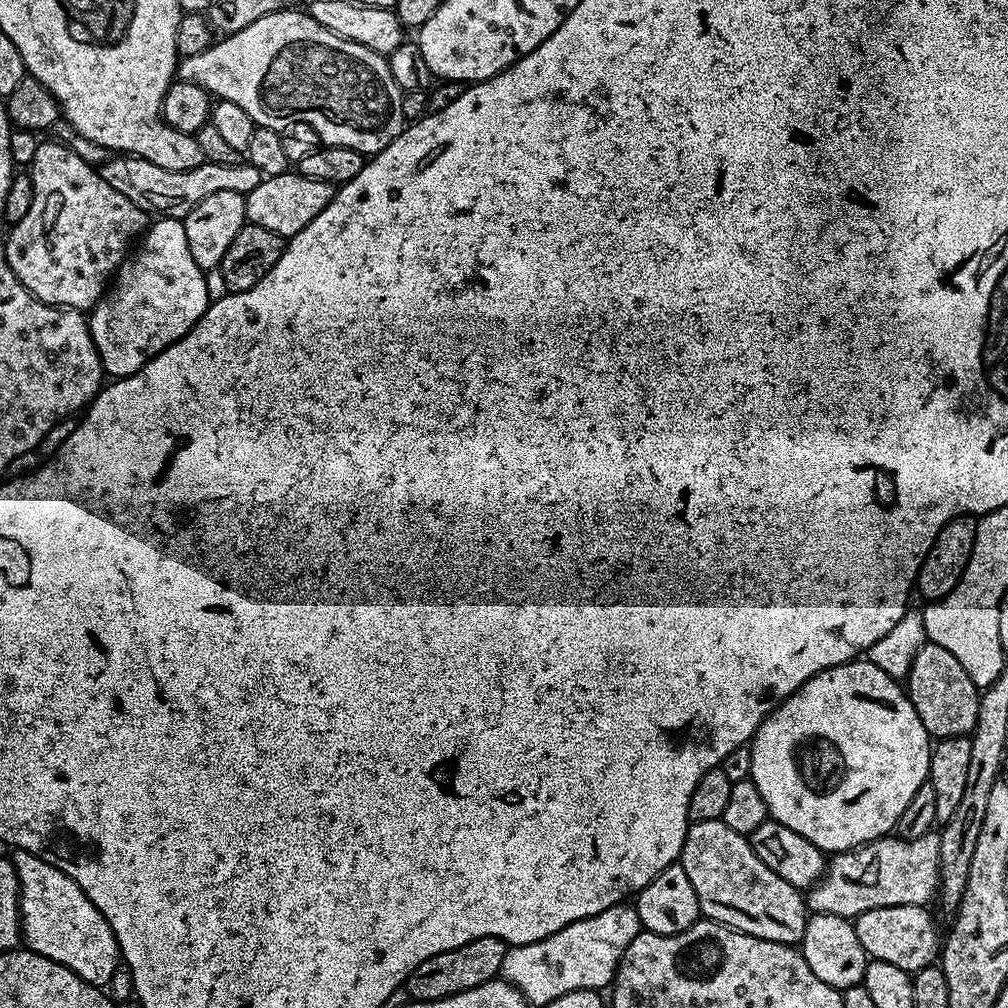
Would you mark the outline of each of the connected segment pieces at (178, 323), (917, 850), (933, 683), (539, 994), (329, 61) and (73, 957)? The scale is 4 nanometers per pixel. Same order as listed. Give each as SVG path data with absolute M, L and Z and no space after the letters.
M169 216L153 219L142 243L121 262L114 283L87 317L105 373L119 378L142 370L166 346L185 336L202 318L209 303L206 272L194 262L194 254L190 254L183 220Z
M935 831L922 838L902 840L895 834L881 836L848 852L837 852L827 861L824 875L817 880L806 896L806 903L813 913L834 914L845 918L861 916L866 910L878 910L882 906L927 905L928 899L937 895L940 887L940 837Z
M926 642L918 654L914 654L914 662L909 666L906 677L906 691L929 737L968 736L976 725L981 689L972 681L970 674L962 670L962 662L958 662L950 650L942 650L942 646Z
M621 902L578 922L570 922L538 942L509 947L506 958L502 958L500 976L507 984L513 984L532 1006L546 1006L554 998L562 998L562 994L574 990L604 990L615 980L616 967L622 954L626 954L626 946L638 938L641 930L635 907Z
M285 10L274 14L266 14L266 18L258 18L258 22L250 22L250 26L238 30L234 35L217 39L209 44L207 48L203 48L198 54L183 57L178 64L179 79L202 86L213 97L229 100L230 102L238 102L238 106L242 106L242 110L246 110L246 114L250 114L252 121L261 128L279 130L287 123L306 122L306 126L314 126L320 143L324 146L330 144L346 146L350 150L358 150L365 154L375 154L381 152L386 146L390 146L390 142L394 142L394 138L398 138L398 134L404 131L406 121L402 114L404 92L398 86L398 82L394 82L394 74L390 74L390 66L387 59L358 42L350 42L346 38L338 38L338 34L326 30L326 26L318 26L318 22L314 22L314 18L309 16L307 11L292 11Z
M15 849L10 856L17 872L20 929L23 945L60 965L66 965L88 984L103 987L120 966L117 938L106 918L72 878L29 851Z

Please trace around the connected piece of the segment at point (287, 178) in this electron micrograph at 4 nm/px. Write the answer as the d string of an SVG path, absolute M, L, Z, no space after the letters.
M289 170L277 176L265 176L254 190L247 192L244 198L244 215L247 223L254 226L266 226L266 230L274 230L274 234L291 238L301 232L332 201L333 185L318 182L314 178L306 178L299 171Z

